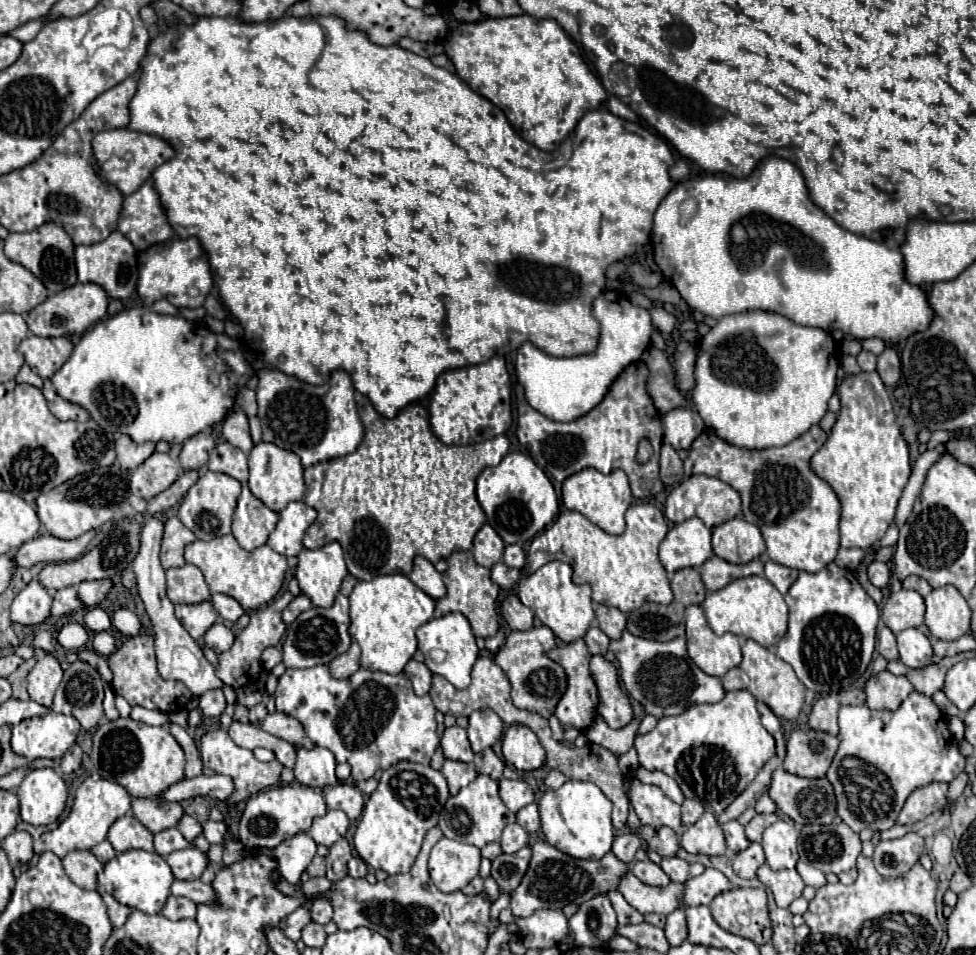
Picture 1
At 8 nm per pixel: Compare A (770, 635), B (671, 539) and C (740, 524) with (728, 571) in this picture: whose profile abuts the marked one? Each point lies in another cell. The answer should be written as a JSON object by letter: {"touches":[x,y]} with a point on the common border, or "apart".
{"A":{"touches":[733,580]},"B":{"touches":[704,561]},"C":{"touches":[735,563]}}

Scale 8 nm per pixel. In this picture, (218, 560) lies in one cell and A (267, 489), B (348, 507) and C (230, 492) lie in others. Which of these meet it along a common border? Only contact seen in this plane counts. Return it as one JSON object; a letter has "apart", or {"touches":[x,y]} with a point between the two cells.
{"A":"apart","B":"apart","C":{"touches":[213,537]}}

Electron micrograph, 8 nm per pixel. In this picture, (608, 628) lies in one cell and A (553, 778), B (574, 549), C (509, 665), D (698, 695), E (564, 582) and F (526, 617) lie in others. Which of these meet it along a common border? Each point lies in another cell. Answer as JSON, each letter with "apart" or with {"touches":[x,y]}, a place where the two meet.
{"A":"apart","B":{"touches":[613,607]},"C":"apart","D":{"touches":[619,638]},"E":{"touches":[594,613]},"F":"apart"}

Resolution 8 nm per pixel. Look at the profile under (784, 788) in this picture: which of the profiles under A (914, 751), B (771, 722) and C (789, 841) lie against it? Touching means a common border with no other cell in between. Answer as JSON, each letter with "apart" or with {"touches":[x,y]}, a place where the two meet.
{"A":{"touches":[833,793]},"B":"apart","C":{"touches":[791,821]}}

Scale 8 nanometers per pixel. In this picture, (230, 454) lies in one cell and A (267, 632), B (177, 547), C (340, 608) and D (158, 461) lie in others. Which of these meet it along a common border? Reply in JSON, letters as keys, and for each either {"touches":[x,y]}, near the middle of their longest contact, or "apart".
{"A":"apart","B":"apart","C":"apart","D":"apart"}

